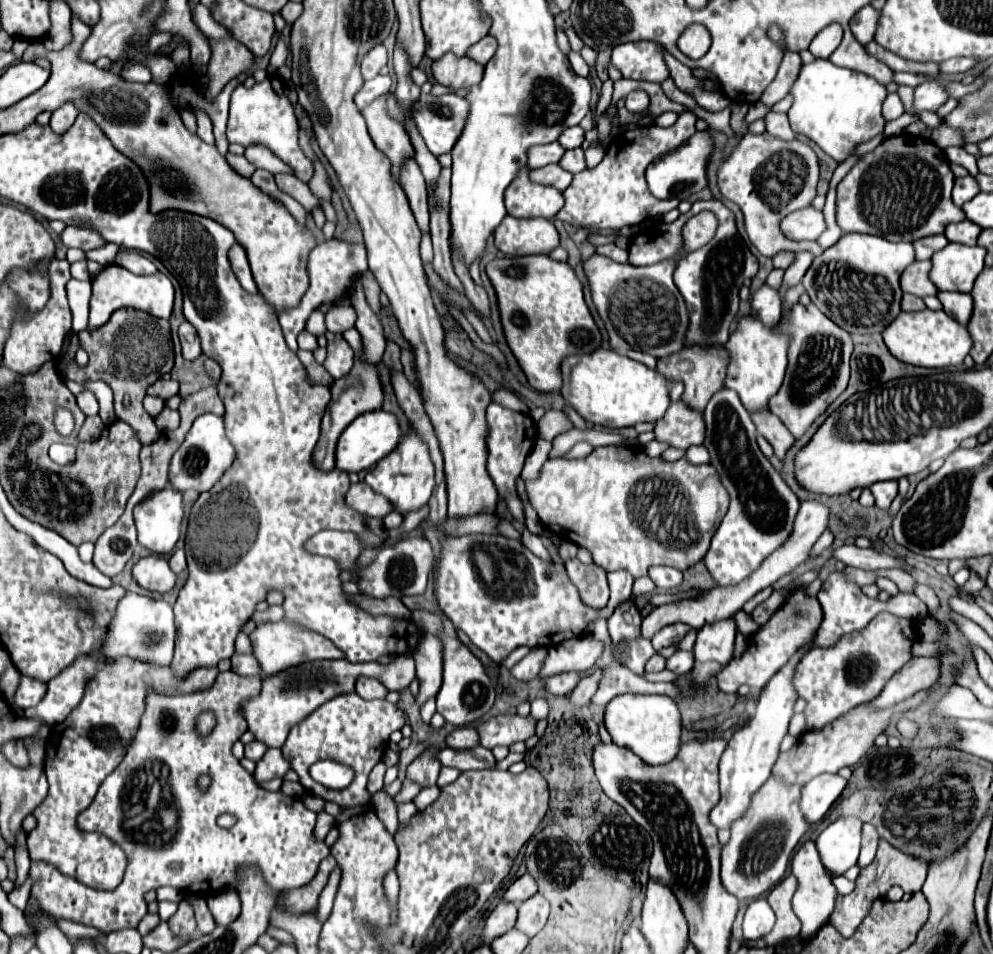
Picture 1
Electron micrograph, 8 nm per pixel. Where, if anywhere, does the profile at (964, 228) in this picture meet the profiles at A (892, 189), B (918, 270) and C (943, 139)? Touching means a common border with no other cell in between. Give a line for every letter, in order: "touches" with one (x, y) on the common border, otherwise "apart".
A: touches (953, 222)
B: apart
C: apart

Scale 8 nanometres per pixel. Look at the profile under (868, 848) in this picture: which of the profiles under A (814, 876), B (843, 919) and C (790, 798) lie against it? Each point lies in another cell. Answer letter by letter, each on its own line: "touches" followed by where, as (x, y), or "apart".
A: apart
B: touches (874, 855)
C: apart

